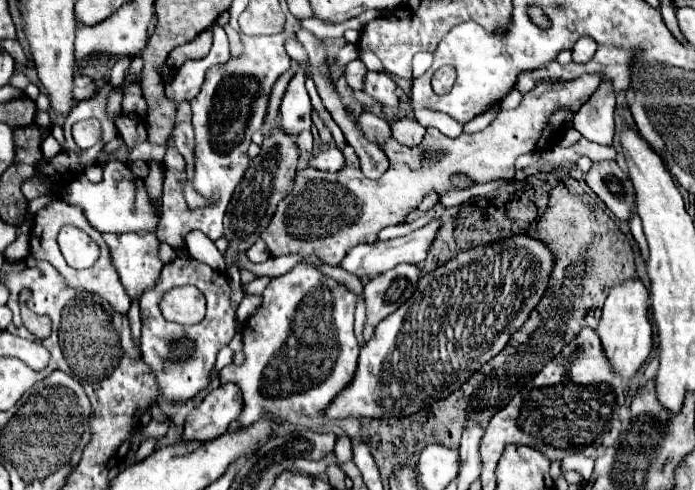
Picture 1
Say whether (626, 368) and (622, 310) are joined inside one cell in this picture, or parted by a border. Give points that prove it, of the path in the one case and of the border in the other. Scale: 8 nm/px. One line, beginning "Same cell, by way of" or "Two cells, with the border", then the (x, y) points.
Same cell, by way of (623, 359)

